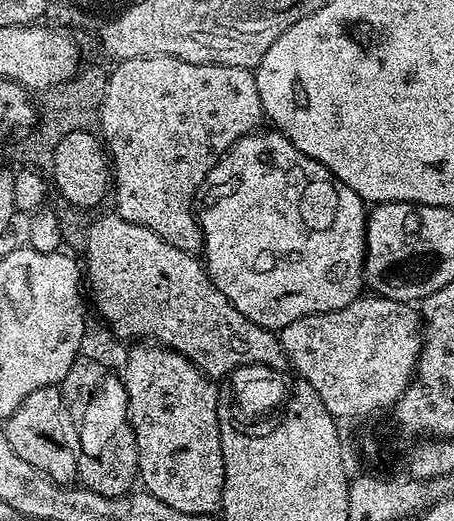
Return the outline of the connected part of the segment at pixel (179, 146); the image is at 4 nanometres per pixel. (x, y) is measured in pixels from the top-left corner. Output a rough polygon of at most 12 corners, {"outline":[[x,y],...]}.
{"outline":[[254,70],[107,76],[117,214],[192,253],[207,174],[265,119]]}

